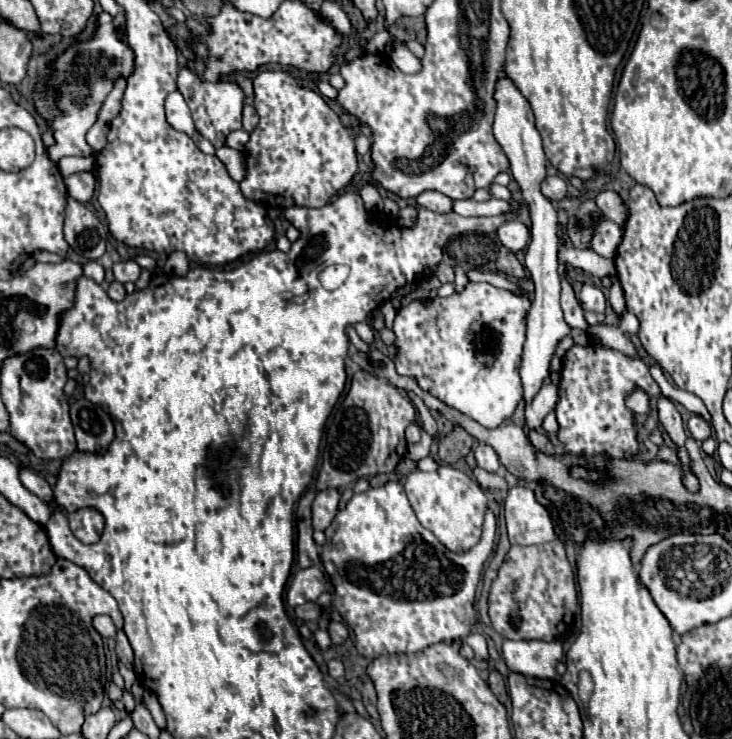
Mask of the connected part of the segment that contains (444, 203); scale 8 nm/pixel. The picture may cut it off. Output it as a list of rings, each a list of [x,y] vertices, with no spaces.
[[[424,191],[422,195],[416,197],[416,203],[434,213],[450,213],[454,205],[454,201],[448,195],[442,195],[438,191]]]

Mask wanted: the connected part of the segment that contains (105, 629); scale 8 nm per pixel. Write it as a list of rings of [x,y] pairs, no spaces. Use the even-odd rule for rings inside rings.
[[[96,615],[92,625],[102,637],[116,637],[116,627],[108,615]]]

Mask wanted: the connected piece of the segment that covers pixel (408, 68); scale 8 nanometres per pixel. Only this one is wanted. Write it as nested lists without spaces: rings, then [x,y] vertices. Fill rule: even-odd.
[[[402,43],[390,53],[394,65],[402,71],[402,73],[418,73],[422,69],[422,61],[418,57],[414,57]]]

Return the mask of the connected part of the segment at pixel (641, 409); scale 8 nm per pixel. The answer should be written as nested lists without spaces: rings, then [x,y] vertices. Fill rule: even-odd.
[[[634,391],[628,399],[626,405],[636,413],[636,415],[648,415],[650,413],[650,397],[644,391]]]

